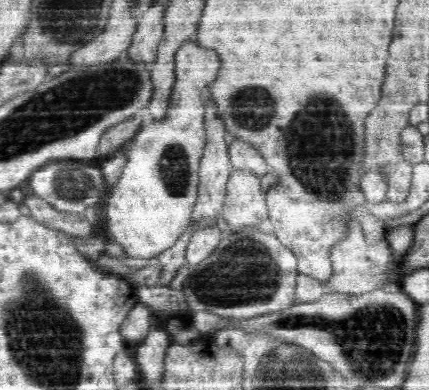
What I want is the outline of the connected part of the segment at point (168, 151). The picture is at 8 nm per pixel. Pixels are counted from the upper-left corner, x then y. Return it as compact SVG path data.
M190 36L176 51L176 88L172 96L172 108L170 116L164 122L152 122L148 127L143 127L134 136L134 146L130 150L130 162L124 168L122 176L112 186L112 192L105 204L106 213L102 219L105 221L107 236L111 242L124 245L126 251L132 257L154 258L164 250L168 250L186 227L191 224L195 214L196 202L199 191L199 168L206 144L204 118L204 91L218 78L222 60L216 48L204 48L199 40Z

